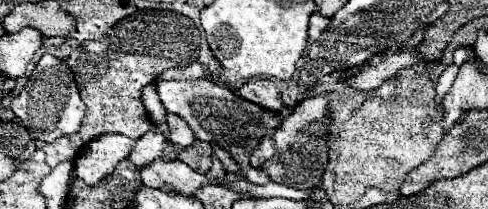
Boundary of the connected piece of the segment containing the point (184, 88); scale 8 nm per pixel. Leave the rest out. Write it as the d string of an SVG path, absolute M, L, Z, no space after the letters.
M207 78L181 80L181 82L157 80L155 90L157 90L157 96L163 102L167 112L181 116L191 126L191 130L195 132L195 136L199 140L205 140L209 144L217 144L217 146L229 150L231 156L241 166L241 170L251 168L249 166L251 150L259 144L259 140L267 132L275 130L281 124L279 114L273 114L273 112L269 112L269 110L265 110L253 102L245 102L243 98L239 98L229 88L225 88L217 82L211 82Z

